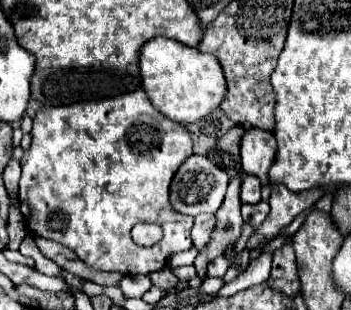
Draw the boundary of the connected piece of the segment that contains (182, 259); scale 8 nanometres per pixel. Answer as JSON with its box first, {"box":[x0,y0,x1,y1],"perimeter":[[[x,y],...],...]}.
{"box":[170,247,198,267],"perimeter":[[[192,247],[192,249],[184,251],[184,253],[178,253],[178,255],[172,257],[170,267],[176,267],[176,265],[192,265],[194,259],[196,259],[196,255],[198,255],[198,249],[196,247]]]}

